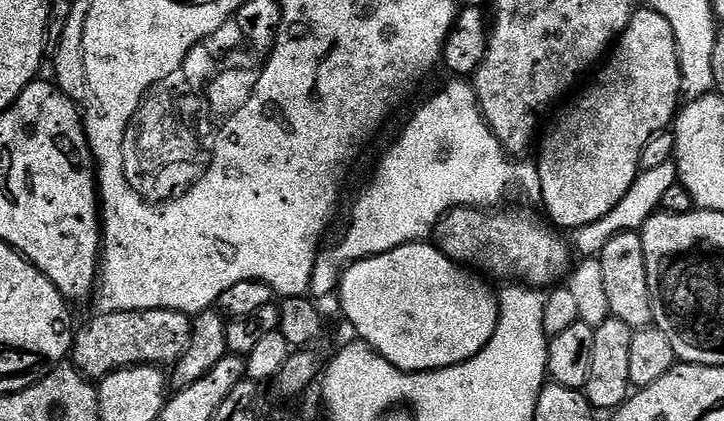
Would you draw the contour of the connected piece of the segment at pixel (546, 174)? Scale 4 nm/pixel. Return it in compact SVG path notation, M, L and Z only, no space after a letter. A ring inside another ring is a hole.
M638 10L595 76L596 81L561 114L560 121L549 130L544 149L540 152L538 167L543 211L547 219L560 230L575 230L606 218L612 206L622 202L626 190L630 190L634 178L642 170L640 159L646 142L650 142L652 136L665 131L675 121L682 104L684 87L670 22L666 22L666 18L657 12Z

